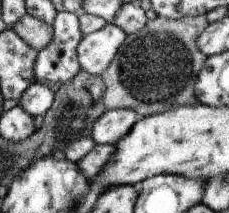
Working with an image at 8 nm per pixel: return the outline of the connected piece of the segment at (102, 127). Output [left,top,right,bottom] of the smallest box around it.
[90,108,140,144]

